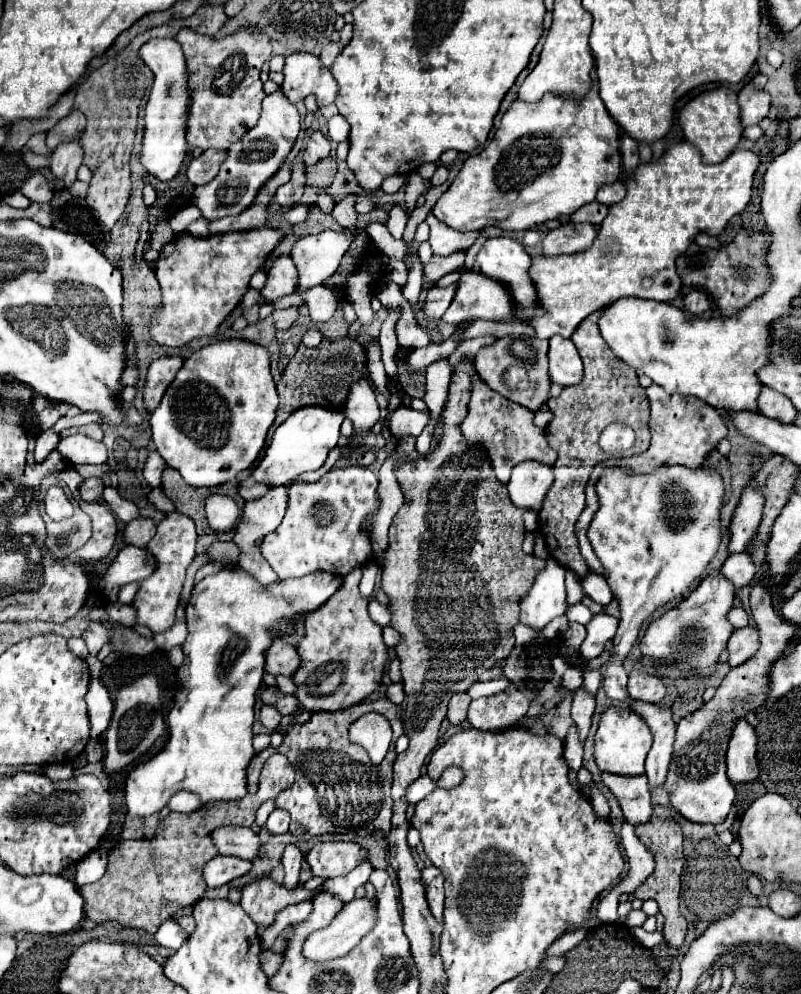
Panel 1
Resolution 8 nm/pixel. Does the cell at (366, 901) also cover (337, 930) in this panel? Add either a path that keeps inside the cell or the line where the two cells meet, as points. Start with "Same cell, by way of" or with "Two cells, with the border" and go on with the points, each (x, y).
Same cell, by way of (352, 916)

